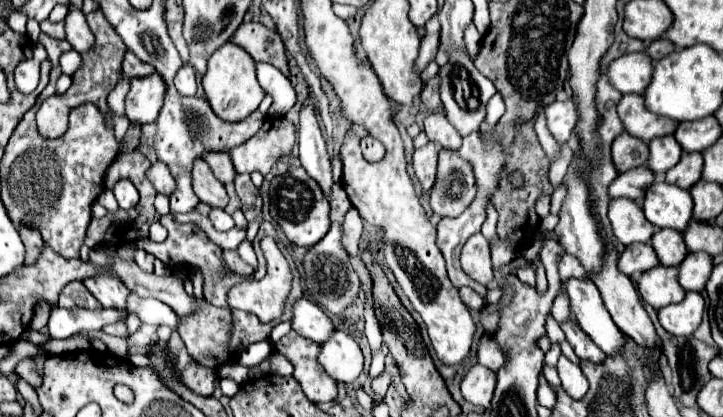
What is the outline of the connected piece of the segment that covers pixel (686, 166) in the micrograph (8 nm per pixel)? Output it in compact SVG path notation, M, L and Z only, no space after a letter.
M683 152L679 164L667 172L667 184L675 184L683 190L689 190L693 184L701 180L703 170L703 156L699 152Z

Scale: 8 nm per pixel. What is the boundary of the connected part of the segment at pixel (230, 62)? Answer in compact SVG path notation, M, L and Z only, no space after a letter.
M227 42L223 44L223 48L219 48L207 64L207 72L203 76L203 90L205 90L205 98L211 104L213 112L227 120L227 122L239 122L245 120L251 112L257 110L257 106L261 104L265 90L257 84L257 76L255 76L255 60L237 44Z

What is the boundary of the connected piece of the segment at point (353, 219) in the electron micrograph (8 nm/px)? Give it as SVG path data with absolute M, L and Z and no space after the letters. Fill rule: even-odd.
M351 208L349 212L347 212L347 216L345 216L345 224L343 224L343 246L345 246L345 250L348 252L352 268L355 270L355 266L353 264L362 264L359 257L359 243L361 236L363 234L363 220L361 220L361 216L359 216L359 212L355 212L355 208Z

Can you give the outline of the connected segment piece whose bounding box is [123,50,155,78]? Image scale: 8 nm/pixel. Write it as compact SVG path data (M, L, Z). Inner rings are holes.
M127 50L127 56L123 58L123 70L129 78L139 78L139 76L149 76L155 72L155 68L151 68L151 64L147 62L141 62L135 54L131 54Z

